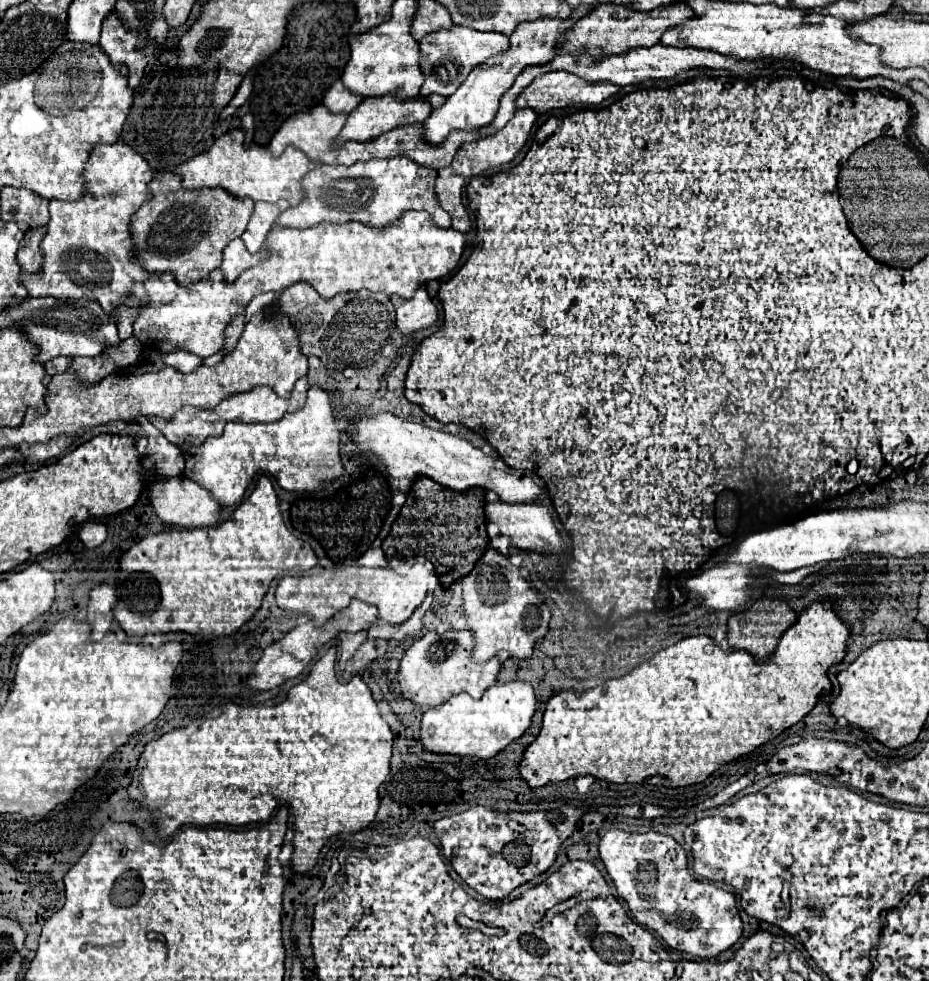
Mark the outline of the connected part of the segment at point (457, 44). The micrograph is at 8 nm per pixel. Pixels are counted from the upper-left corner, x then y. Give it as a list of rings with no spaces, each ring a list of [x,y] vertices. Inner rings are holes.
[[[454,25],[448,31],[436,31],[430,33],[422,39],[420,43],[420,57],[422,57],[422,73],[426,77],[420,95],[430,95],[430,93],[438,93],[438,95],[452,95],[468,77],[468,73],[486,63],[490,57],[504,53],[510,47],[510,41],[506,35],[500,33],[484,33],[484,31],[476,31],[476,29],[468,29],[462,25]],[[444,41],[448,41],[448,47],[444,47]]]

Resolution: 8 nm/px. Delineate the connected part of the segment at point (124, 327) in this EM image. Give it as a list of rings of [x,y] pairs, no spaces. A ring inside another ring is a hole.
[[[118,307],[116,313],[118,313],[118,331],[122,333],[120,339],[128,339],[132,335],[132,323],[138,315],[138,309],[136,307]]]

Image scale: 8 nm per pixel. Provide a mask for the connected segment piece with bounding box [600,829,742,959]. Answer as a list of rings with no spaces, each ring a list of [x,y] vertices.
[[[612,829],[600,837],[600,857],[634,919],[656,931],[668,947],[700,959],[712,959],[736,945],[742,937],[736,895],[714,883],[696,881],[688,871],[686,851],[672,837],[656,831],[626,833]]]

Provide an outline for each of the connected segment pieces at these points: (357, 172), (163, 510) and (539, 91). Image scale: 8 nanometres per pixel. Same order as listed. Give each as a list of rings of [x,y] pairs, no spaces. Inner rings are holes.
[[[392,157],[392,159],[370,159],[358,161],[352,167],[330,167],[318,165],[312,169],[302,185],[304,185],[304,201],[298,207],[284,211],[276,223],[286,227],[312,227],[322,221],[326,223],[346,223],[360,221],[364,225],[382,227],[400,217],[402,211],[416,209],[428,211],[440,227],[450,225],[450,215],[440,207],[434,191],[436,171],[430,167],[420,167],[412,163],[408,157]],[[324,167],[324,169],[318,169]]]
[[[180,475],[174,479],[164,479],[152,485],[150,491],[150,501],[154,505],[156,515],[170,525],[180,525],[186,529],[194,529],[194,527],[208,527],[212,525],[214,515],[222,513],[224,507],[220,503],[216,503],[212,499],[212,495],[208,495],[208,491],[204,491],[204,487],[200,487],[198,483],[192,483],[192,479]]]
[[[552,71],[552,73],[544,73],[542,77],[536,77],[536,79],[532,81],[532,85],[526,87],[524,93],[518,97],[516,105],[518,105],[520,109],[530,107],[530,109],[534,109],[536,113],[542,115],[542,113],[546,113],[546,111],[550,111],[550,109],[566,109],[566,107],[570,107],[570,105],[574,105],[574,103],[600,105],[600,103],[604,103],[608,97],[616,95],[618,91],[620,91],[620,87],[614,85],[614,83],[596,83],[596,81],[586,81],[586,79],[582,79],[582,77],[576,77],[576,75],[568,73],[568,71]]]

